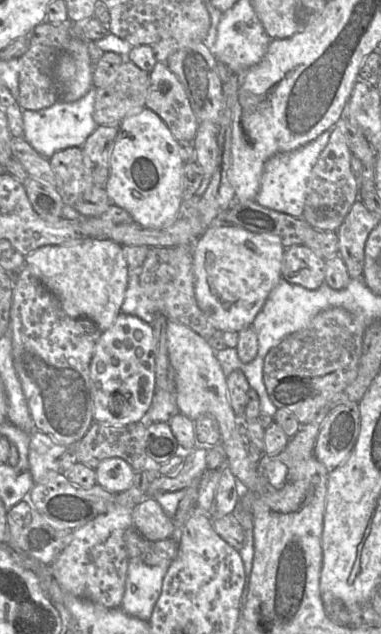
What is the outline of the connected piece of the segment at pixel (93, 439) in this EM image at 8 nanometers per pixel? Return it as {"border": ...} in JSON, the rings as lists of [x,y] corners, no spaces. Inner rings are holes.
{"border":[[[93,422],[87,433],[77,444],[77,461],[92,469],[107,458],[118,457],[131,465],[135,472],[145,471],[144,465],[149,456],[146,453],[148,424],[142,422],[127,425],[111,425]]]}

